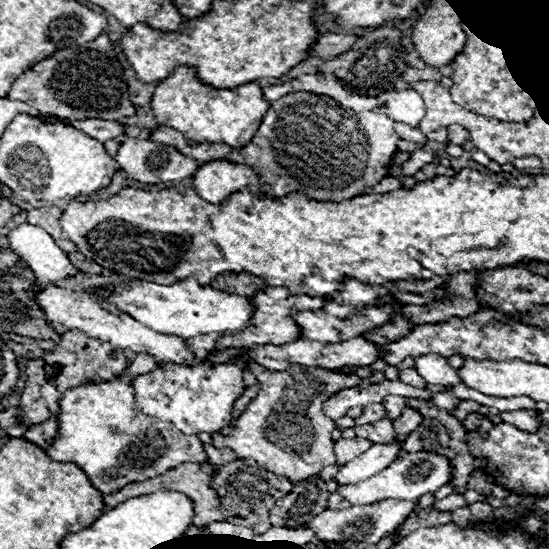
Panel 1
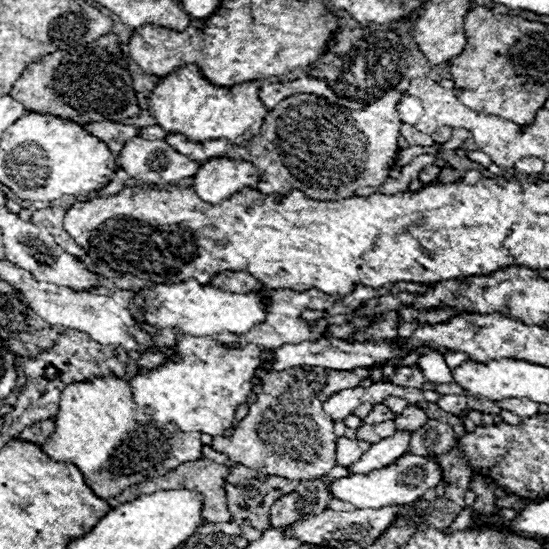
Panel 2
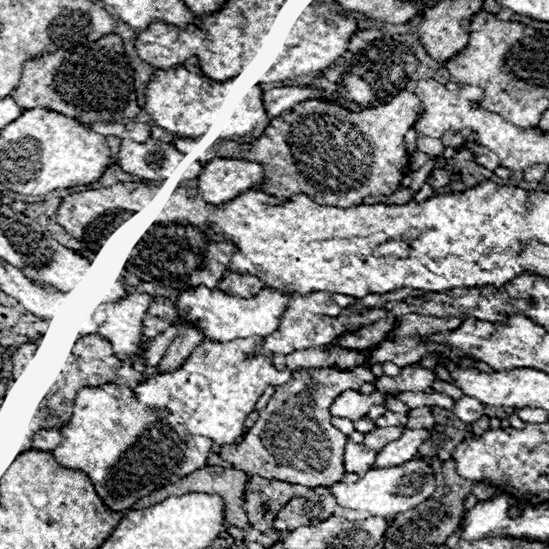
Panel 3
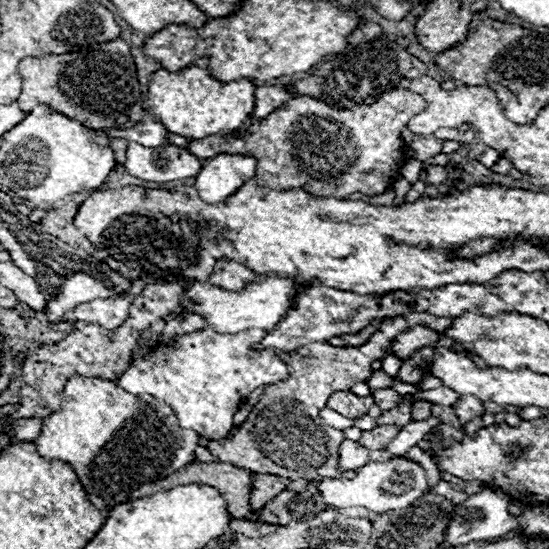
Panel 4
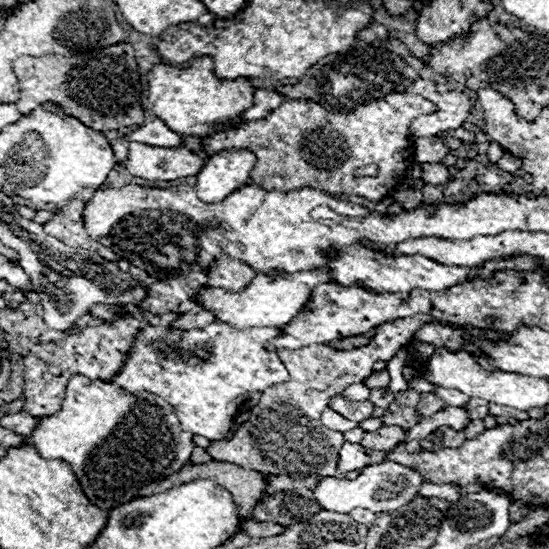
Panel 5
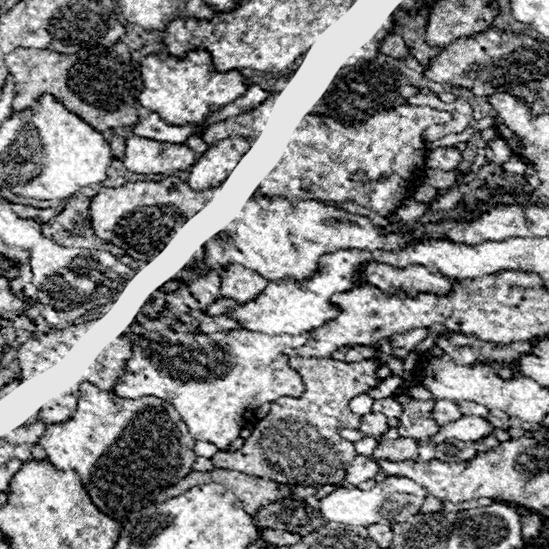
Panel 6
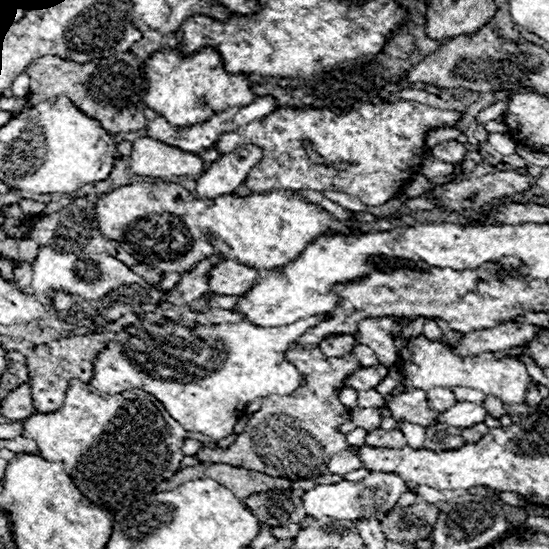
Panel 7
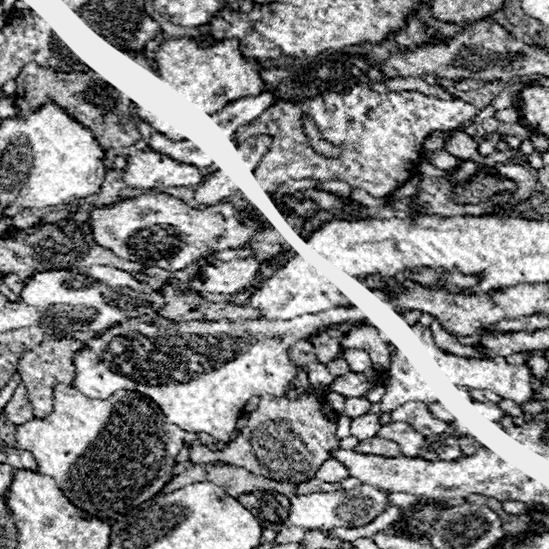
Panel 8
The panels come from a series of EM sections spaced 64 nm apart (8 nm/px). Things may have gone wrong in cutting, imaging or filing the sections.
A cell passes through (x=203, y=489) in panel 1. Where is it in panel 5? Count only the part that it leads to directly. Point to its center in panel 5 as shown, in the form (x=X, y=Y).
(x=246, y=486)

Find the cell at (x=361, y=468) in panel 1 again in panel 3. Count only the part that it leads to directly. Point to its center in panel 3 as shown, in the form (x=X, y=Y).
(x=396, y=453)

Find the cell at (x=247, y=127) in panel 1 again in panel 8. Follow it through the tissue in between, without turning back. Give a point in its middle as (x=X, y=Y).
(x=202, y=77)

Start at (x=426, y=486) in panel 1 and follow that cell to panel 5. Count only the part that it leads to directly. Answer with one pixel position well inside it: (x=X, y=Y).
(x=372, y=490)

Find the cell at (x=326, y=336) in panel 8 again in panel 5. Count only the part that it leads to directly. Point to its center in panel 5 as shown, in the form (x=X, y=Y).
(x=349, y=343)

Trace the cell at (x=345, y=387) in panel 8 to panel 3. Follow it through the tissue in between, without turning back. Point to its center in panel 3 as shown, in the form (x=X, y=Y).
(x=390, y=385)

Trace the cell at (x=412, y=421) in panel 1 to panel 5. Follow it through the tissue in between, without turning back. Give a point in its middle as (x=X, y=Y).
(x=429, y=405)

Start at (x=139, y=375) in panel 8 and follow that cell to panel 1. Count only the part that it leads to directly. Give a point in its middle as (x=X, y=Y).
(x=198, y=400)

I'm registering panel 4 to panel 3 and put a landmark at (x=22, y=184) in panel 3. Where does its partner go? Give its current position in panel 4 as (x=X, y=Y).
(x=32, y=190)

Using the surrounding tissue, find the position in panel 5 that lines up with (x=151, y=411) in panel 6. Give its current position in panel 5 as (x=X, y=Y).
(x=142, y=402)

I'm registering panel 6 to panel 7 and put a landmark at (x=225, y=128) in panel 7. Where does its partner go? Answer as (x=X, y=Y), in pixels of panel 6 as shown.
(x=217, y=121)

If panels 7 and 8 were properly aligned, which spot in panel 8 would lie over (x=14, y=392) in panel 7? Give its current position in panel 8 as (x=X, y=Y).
(x=3, y=400)

